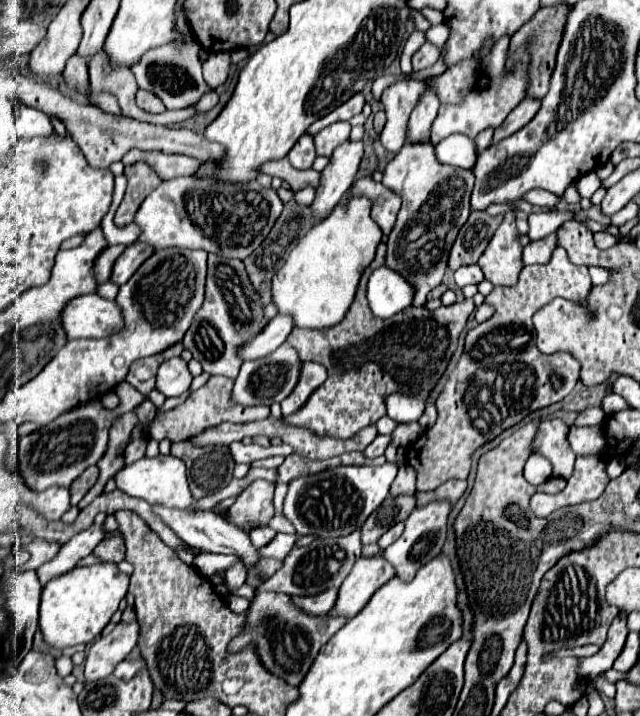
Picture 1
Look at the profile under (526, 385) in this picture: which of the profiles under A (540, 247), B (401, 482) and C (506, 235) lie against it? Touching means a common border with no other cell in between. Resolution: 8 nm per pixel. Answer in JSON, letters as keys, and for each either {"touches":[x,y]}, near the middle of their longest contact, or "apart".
{"A":{"touches":[543,264]},"B":{"touches":[415,481]},"C":{"touches":[515,283]}}

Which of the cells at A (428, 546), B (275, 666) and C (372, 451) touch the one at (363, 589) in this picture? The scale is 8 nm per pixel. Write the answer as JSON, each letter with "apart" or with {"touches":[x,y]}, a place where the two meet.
{"A":{"touches":[389,562]},"B":{"touches":[339,616]},"C":"apart"}

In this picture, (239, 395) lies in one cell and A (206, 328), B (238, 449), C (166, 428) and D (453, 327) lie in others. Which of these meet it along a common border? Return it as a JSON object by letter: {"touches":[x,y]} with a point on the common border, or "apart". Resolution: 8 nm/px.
{"A":{"touches":[239,370]},"B":"apart","C":{"touches":[241,403]},"D":{"touches":[295,350]}}

